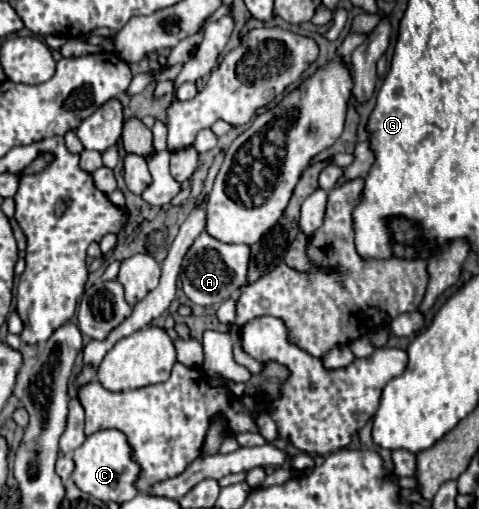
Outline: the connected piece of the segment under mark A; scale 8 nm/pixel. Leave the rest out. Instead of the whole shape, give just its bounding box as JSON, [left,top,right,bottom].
[182,232,250,306]

